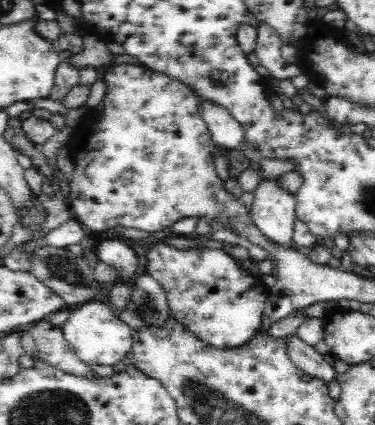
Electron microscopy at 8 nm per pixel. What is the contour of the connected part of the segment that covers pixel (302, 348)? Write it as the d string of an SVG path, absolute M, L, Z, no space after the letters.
M295 334L287 336L286 350L292 364L307 373L307 376L318 378L327 385L337 381L338 373L334 370L334 366L332 367L328 361L324 360L323 355L306 345Z

